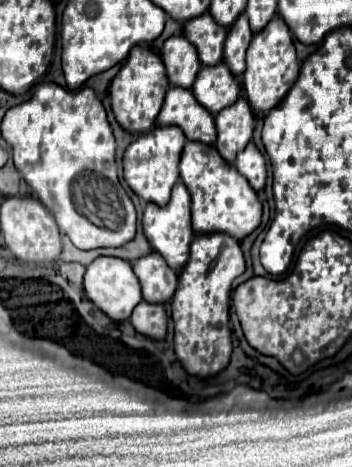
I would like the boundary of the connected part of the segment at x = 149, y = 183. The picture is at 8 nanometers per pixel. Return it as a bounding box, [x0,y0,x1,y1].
[122,125,186,207]

